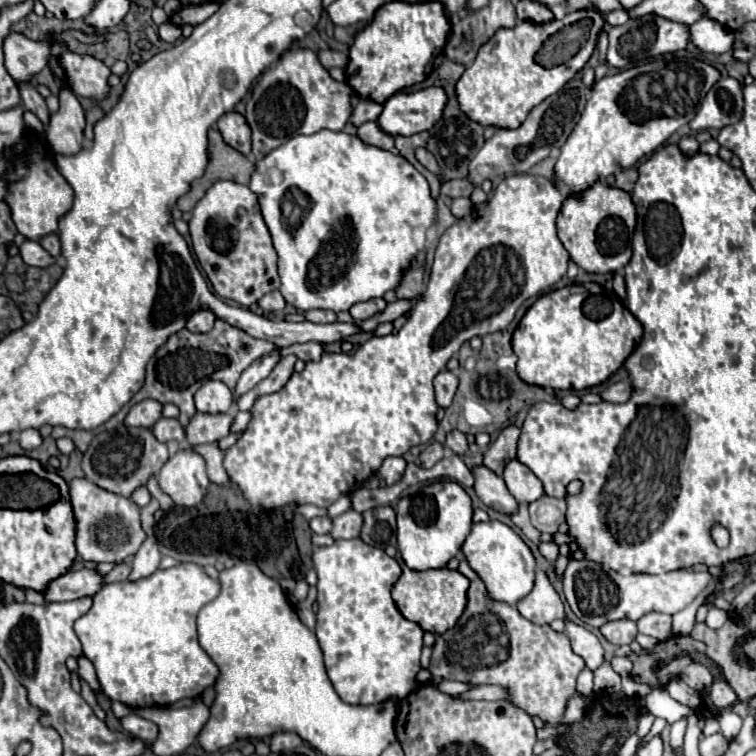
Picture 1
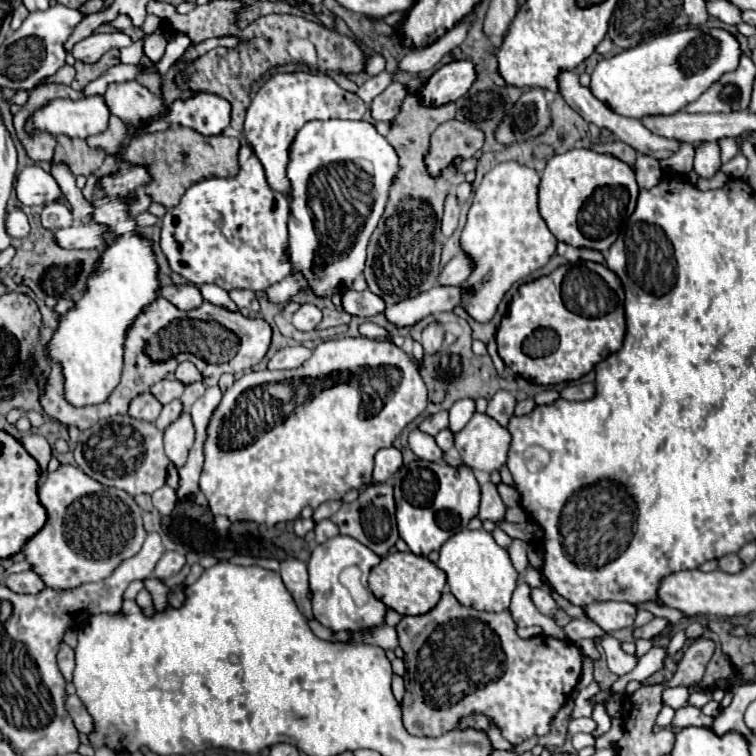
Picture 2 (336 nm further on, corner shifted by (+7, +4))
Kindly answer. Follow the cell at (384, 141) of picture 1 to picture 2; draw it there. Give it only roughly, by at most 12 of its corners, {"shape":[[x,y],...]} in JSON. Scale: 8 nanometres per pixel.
{"shape":[[393,81],[371,103],[375,121],[391,123],[407,95],[403,83]]}

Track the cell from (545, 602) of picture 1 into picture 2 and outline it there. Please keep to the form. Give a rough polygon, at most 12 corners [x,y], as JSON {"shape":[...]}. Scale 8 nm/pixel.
{"shape":[[517,583],[509,613],[517,627],[539,625],[545,635],[563,639],[555,621],[539,613],[529,587]]}

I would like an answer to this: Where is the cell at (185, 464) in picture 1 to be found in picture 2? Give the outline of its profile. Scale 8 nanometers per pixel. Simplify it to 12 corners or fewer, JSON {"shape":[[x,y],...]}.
{"shape":[[189,411],[165,429],[165,455],[181,467],[195,441]]}

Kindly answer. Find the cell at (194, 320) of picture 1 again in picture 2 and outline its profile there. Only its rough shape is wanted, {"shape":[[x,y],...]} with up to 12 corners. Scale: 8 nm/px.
{"shape":[[163,285],[159,295],[181,311],[203,303],[195,285]]}

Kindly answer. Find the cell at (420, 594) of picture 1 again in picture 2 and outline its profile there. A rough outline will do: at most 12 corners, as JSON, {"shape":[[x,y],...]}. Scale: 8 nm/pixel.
{"shape":[[411,551],[389,553],[369,573],[379,601],[423,615],[447,575]]}

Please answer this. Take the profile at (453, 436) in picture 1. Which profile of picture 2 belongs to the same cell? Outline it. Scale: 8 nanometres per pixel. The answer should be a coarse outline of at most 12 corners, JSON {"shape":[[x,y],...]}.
{"shape":[[443,429],[435,435],[441,451],[453,447],[453,433]]}

